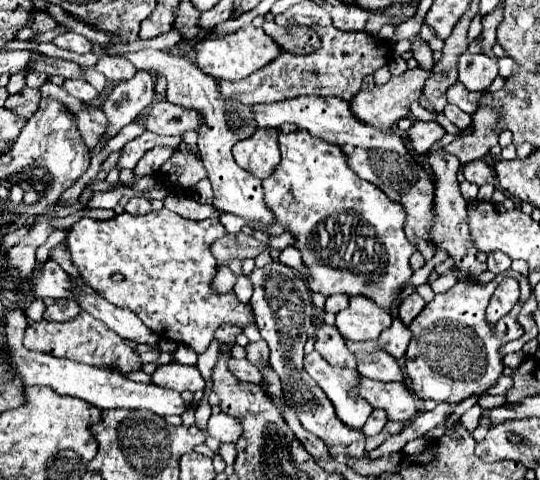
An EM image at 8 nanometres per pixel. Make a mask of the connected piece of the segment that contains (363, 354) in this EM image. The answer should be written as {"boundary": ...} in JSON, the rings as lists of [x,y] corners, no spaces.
{"boundary":[[[346,342],[348,348],[358,358],[358,372],[366,378],[378,382],[406,382],[404,374],[400,372],[400,364],[386,354],[378,342]]]}

